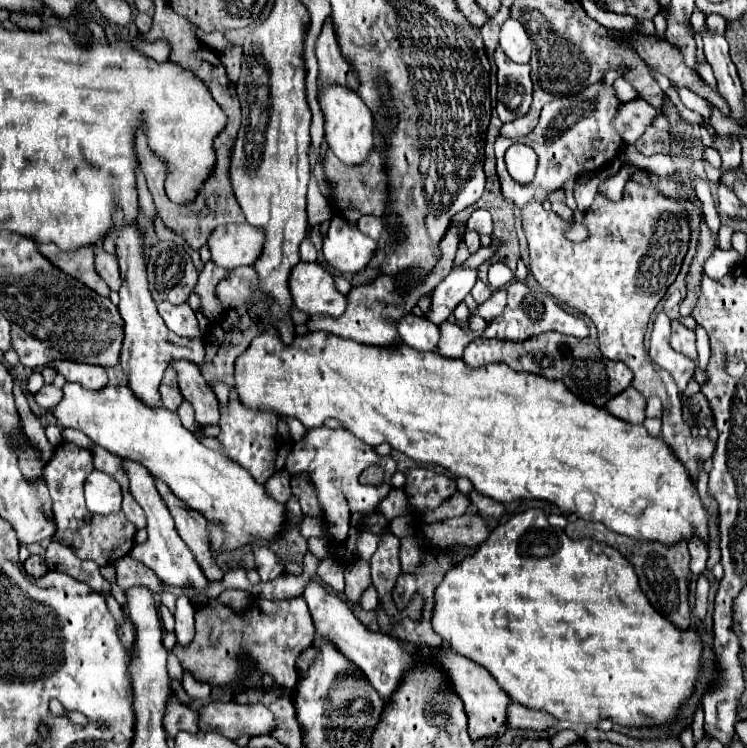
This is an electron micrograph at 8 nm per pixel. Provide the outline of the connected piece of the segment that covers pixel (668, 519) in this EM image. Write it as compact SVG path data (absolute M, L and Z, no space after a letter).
M268 329L264 335L258 335L252 341L252 345L236 359L234 377L236 377L236 391L240 395L240 401L250 409L276 411L278 415L296 417L298 421L302 421L302 425L306 429L322 427L322 423L330 417L338 419L346 425L346 429L350 433L354 433L358 439L362 439L370 447L378 447L380 443L390 443L392 449L408 455L410 459L414 459L418 463L434 463L434 465L448 469L456 477L468 477L476 491L480 491L482 495L486 495L486 497L490 497L498 503L508 503L508 501L514 501L514 499L548 501L548 503L556 505L562 513L576 513L582 519L604 523L608 529L612 529L620 535L628 535L628 537L638 539L638 541L658 541L658 543L664 543L666 547L672 547L680 541L690 541L694 537L702 539L706 545L710 543L710 533L708 533L710 513L708 513L706 505L702 503L702 499L696 491L696 483L688 475L686 467L676 459L676 455L672 455L670 447L666 443L662 443L660 437L648 435L644 425L624 423L622 419L610 415L606 409L600 409L592 403L584 403L584 401L576 399L576 395L572 395L564 387L564 383L556 383L556 381L544 379L540 375L518 373L518 371L512 371L504 363L492 363L488 367L470 369L466 363L462 363L462 359L448 359L448 357L442 357L440 353L420 353L420 351L408 347L408 345L400 345L398 349L370 347L370 345L356 343L352 339L342 339L342 337L330 335L326 331L312 331L308 335L296 337L294 343L290 347L286 347L286 345L280 343L278 333L272 331L272 329Z

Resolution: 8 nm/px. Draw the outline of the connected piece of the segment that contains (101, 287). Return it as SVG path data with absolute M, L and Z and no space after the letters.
M38 243L40 253L50 259L52 265L56 265L58 269L62 269L64 273L68 273L70 277L78 279L80 283L84 283L86 287L90 287L92 291L96 291L102 297L110 297L110 289L108 285L100 279L100 275L94 269L94 249L90 247L82 247L78 251L60 251L56 245L40 245Z

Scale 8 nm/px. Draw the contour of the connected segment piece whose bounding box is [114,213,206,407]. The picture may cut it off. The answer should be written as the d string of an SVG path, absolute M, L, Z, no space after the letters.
M116 213L116 231L118 231L118 263L122 271L122 287L118 291L120 303L118 311L120 317L124 319L124 341L122 341L122 351L120 351L120 363L124 373L130 379L132 391L140 397L140 401L148 403L148 407L160 407L160 379L172 359L188 359L196 365L202 363L204 359L204 341L202 339L184 339L180 335L174 335L164 327L164 321L158 315L156 303L148 291L148 279L146 279L146 265L144 265L144 255L142 255L142 241L144 235L138 229L138 225L124 225L122 223L122 213Z

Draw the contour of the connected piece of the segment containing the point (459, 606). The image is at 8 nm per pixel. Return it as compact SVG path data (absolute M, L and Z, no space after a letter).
M528 509L506 523L498 525L490 537L478 547L478 551L458 563L454 569L450 569L444 577L444 581L436 589L436 607L432 615L432 627L434 631L450 645L454 653L460 653L478 665L486 667L492 677L498 681L498 685L508 691L512 701L528 707L528 709L540 709L550 715L554 715L560 721L572 721L572 723L584 723L584 725L596 725L602 719L612 719L612 723L624 725L624 727L662 727L672 725L678 719L680 707L686 703L686 699L692 697L700 671L702 671L702 649L704 641L694 629L678 629L674 623L670 623L666 617L662 617L648 601L644 591L640 591L636 571L620 551L612 549L606 543L598 543L594 539L568 539L568 535L558 529L550 527L546 515L540 509Z

